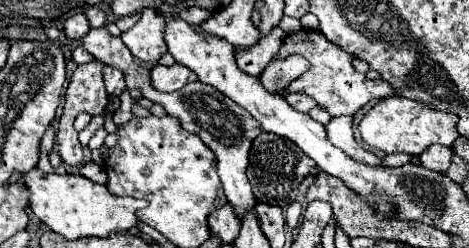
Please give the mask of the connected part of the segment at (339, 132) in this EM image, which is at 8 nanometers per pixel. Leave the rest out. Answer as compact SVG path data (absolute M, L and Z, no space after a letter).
M342 116L342 118L332 118L326 126L328 132L328 140L340 148L342 152L348 152L348 156L352 160L362 160L364 164L370 166L384 166L384 160L368 150L364 150L356 140L354 140L354 132L352 132L352 116Z

